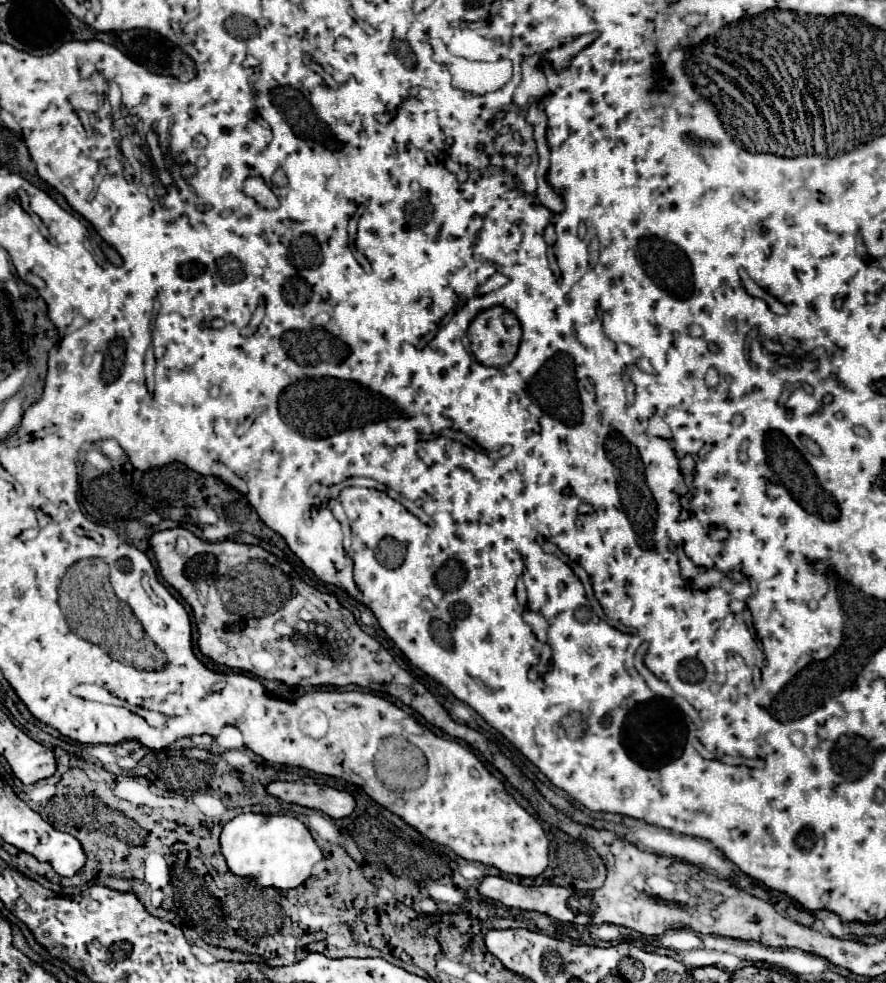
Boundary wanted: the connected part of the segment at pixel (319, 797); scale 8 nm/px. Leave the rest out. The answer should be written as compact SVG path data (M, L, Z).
M272 782L272 784L268 784L266 790L268 790L268 794L272 794L284 802L320 810L320 812L328 814L330 818L350 816L356 806L352 794L330 788L330 786L302 784L302 782Z

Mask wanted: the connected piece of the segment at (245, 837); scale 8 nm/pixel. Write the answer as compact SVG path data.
M240 814L230 820L220 836L222 854L228 868L238 874L256 880L260 886L272 886L280 890L296 888L310 878L316 862L322 860L322 850L314 842L308 828L292 816L278 814Z

